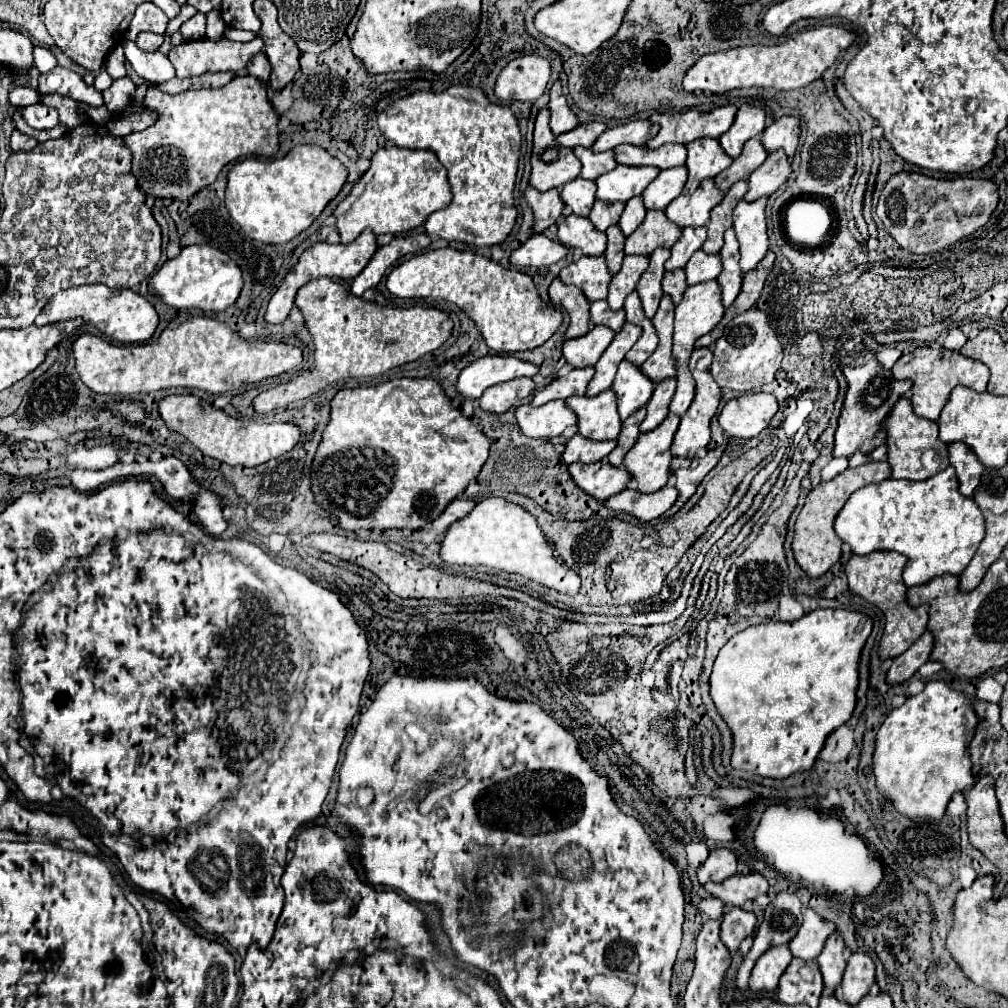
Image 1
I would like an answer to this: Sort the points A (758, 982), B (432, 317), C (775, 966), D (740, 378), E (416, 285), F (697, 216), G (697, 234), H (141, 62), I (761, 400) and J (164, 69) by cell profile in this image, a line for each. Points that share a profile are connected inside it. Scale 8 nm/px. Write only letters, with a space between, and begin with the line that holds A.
A C
B
D
E
F
G
H J
I

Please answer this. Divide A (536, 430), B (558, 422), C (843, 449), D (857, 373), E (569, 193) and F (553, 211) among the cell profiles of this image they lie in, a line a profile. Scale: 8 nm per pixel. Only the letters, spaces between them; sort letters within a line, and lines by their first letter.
A B
C D
E
F

